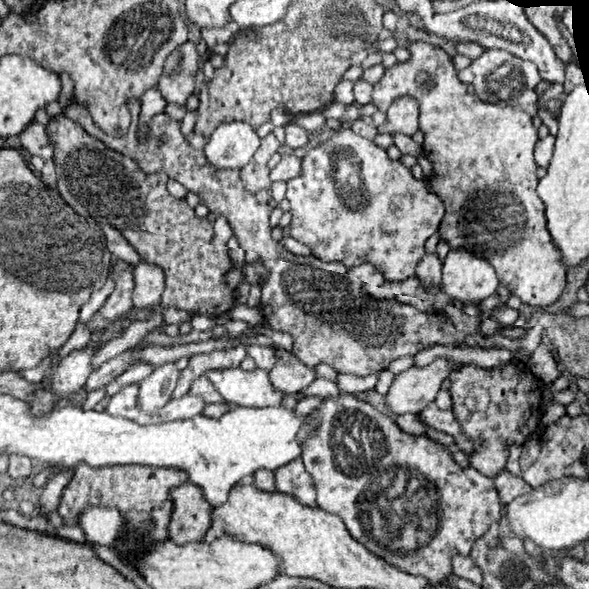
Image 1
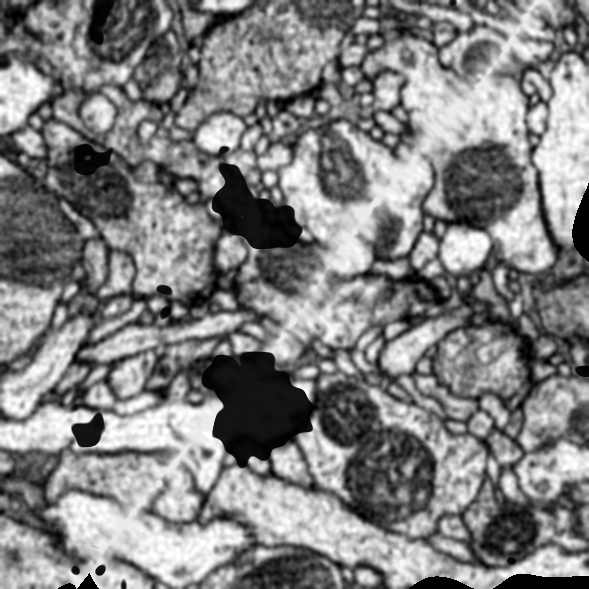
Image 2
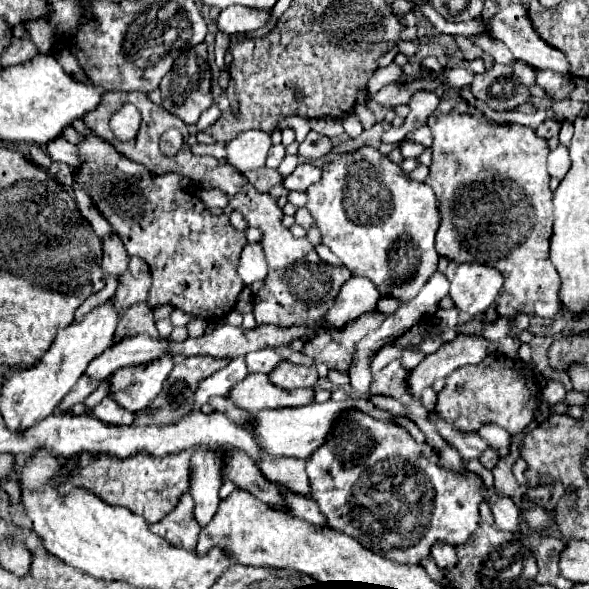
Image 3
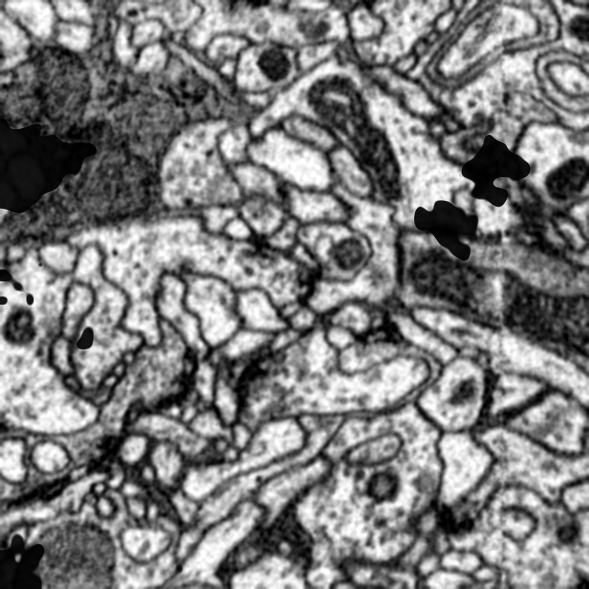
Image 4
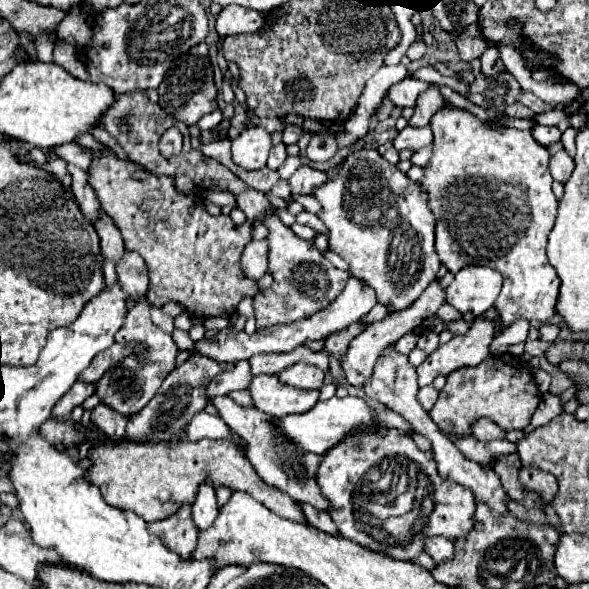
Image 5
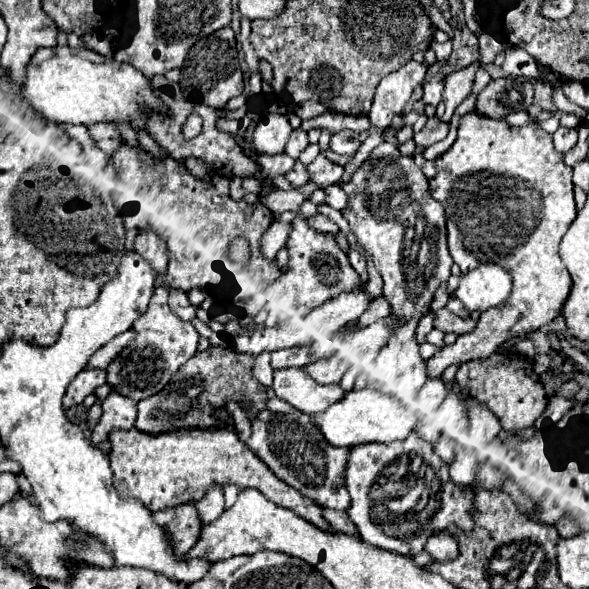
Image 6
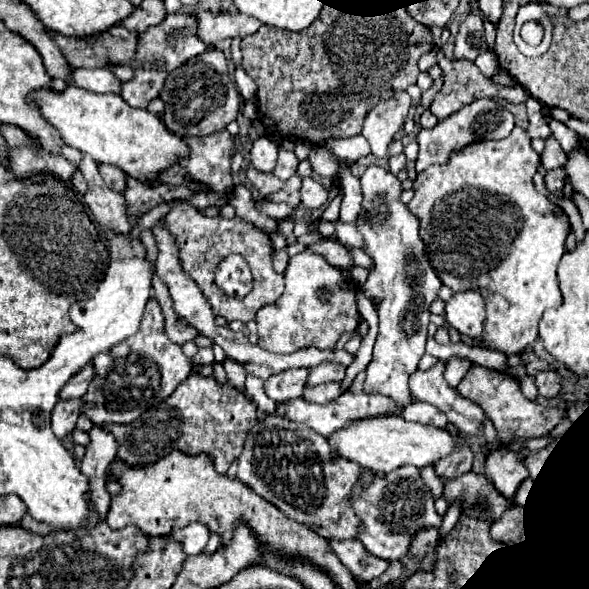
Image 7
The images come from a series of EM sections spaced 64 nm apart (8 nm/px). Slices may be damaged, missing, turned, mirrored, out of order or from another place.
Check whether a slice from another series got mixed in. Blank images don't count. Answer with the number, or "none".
4

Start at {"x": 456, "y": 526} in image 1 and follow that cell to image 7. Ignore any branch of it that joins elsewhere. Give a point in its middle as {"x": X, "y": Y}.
{"x": 393, "y": 509}

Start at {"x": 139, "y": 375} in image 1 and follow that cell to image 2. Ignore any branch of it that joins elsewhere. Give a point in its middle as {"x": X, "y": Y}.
{"x": 97, "y": 374}

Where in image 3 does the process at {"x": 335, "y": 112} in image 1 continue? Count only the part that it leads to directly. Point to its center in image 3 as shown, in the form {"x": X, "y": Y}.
{"x": 366, "y": 116}

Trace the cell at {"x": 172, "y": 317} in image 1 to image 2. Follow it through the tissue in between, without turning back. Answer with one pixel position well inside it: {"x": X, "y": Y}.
{"x": 157, "y": 304}

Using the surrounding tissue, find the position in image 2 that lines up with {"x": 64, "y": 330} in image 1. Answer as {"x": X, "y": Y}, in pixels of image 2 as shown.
{"x": 38, "y": 323}

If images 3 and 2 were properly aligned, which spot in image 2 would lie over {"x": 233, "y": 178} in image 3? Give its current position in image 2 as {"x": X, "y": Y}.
{"x": 210, "y": 164}

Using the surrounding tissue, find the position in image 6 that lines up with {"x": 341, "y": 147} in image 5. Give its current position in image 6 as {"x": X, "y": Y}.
{"x": 360, "y": 138}

